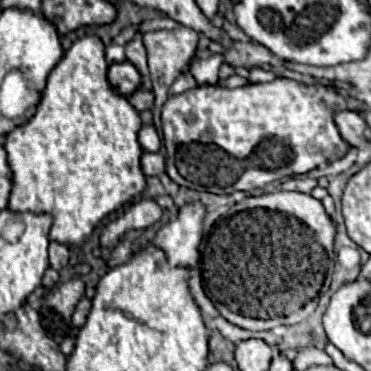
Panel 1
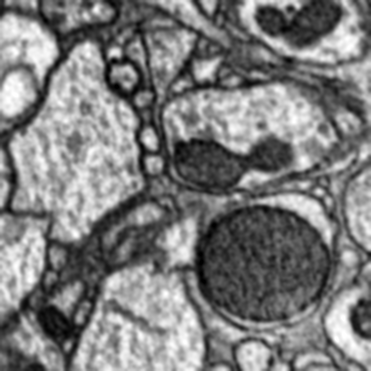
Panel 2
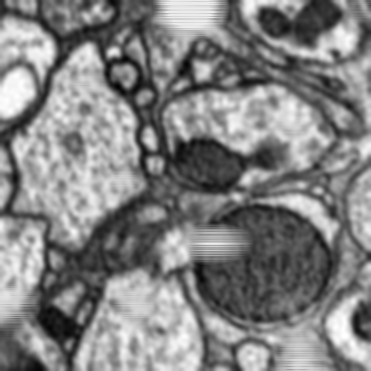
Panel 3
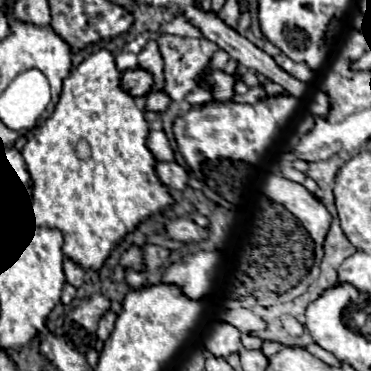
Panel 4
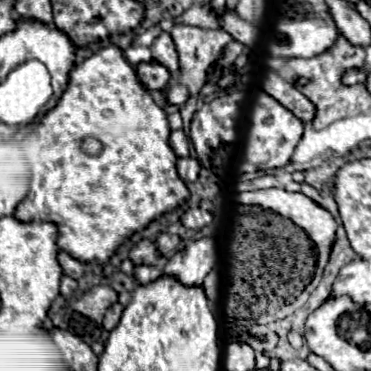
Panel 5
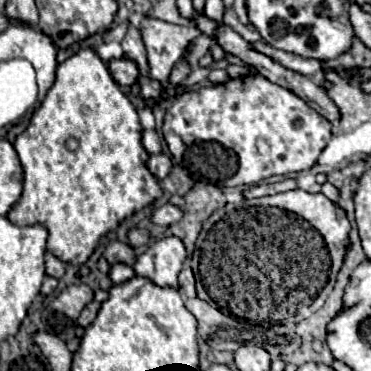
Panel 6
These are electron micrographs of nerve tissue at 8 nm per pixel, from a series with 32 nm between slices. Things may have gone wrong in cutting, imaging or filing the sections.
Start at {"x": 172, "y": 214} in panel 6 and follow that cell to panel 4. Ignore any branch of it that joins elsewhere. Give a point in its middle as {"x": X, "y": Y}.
{"x": 179, "y": 230}

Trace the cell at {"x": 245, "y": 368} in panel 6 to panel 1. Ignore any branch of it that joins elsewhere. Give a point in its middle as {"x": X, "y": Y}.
{"x": 254, "y": 357}

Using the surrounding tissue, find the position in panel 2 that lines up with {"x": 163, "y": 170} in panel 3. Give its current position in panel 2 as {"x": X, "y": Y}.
{"x": 163, "y": 170}

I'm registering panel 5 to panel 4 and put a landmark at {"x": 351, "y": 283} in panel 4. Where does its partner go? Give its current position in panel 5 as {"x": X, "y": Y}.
{"x": 349, "y": 289}

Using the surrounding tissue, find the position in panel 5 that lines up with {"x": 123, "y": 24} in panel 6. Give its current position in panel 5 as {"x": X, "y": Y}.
{"x": 152, "y": 27}

